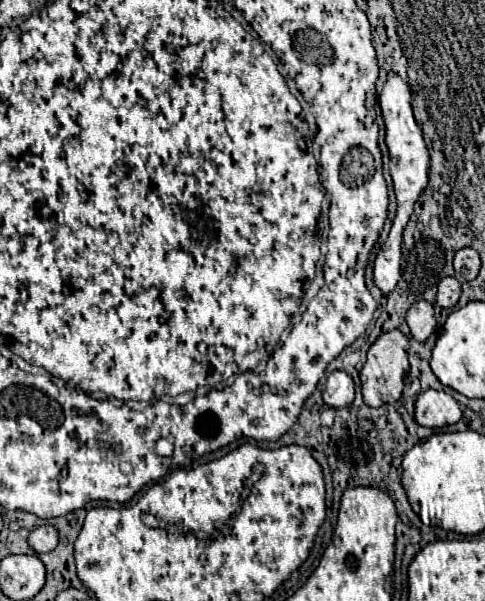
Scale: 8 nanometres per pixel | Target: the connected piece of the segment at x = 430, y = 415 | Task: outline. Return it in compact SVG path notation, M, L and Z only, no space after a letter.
M425 390L415 402L415 420L421 426L443 428L457 424L463 418L463 412L453 396L439 390Z

